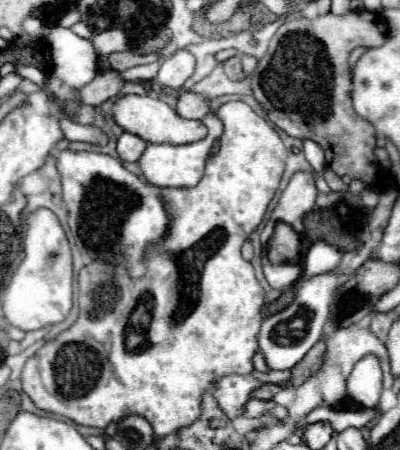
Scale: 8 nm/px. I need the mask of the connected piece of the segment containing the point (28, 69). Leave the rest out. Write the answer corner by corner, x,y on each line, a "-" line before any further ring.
16,62
16,74
20,74
22,78
26,78
26,80
38,84
38,86
44,86
46,74
40,68
36,68
36,66
22,66
22,64

